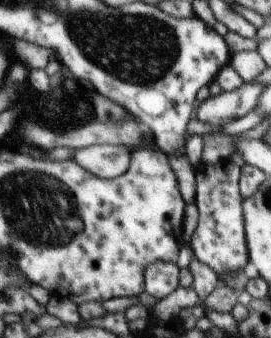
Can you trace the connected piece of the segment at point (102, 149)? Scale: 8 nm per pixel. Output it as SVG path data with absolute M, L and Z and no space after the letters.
M100 144L77 149L72 160L75 160L77 164L81 165L81 168L85 168L87 172L91 172L95 176L102 179L114 179L127 172L130 165L130 152L123 145Z

